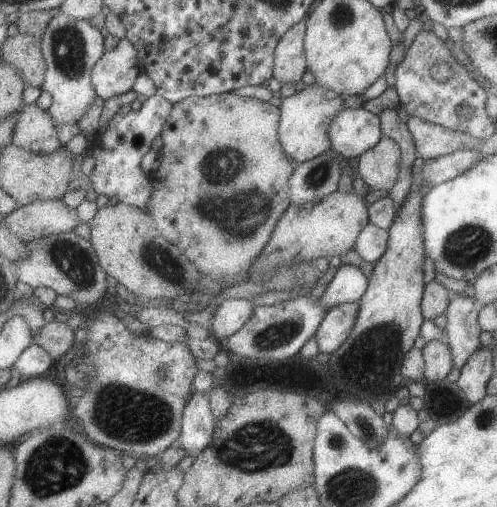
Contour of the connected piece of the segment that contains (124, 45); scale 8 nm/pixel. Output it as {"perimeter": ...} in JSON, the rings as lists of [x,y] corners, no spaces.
{"perimeter":[[[124,38],[118,40],[113,50],[105,51],[94,63],[90,73],[90,84],[94,94],[106,100],[131,90],[135,78],[140,73],[135,50]]]}

